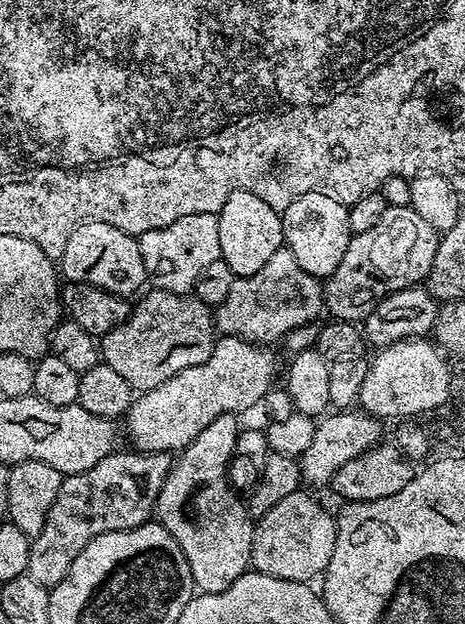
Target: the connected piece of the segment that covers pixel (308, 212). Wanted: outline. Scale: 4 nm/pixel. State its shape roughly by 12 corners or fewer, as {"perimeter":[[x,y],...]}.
{"perimeter":[[308,192],[281,217],[284,247],[327,278],[349,245],[349,210]]}

